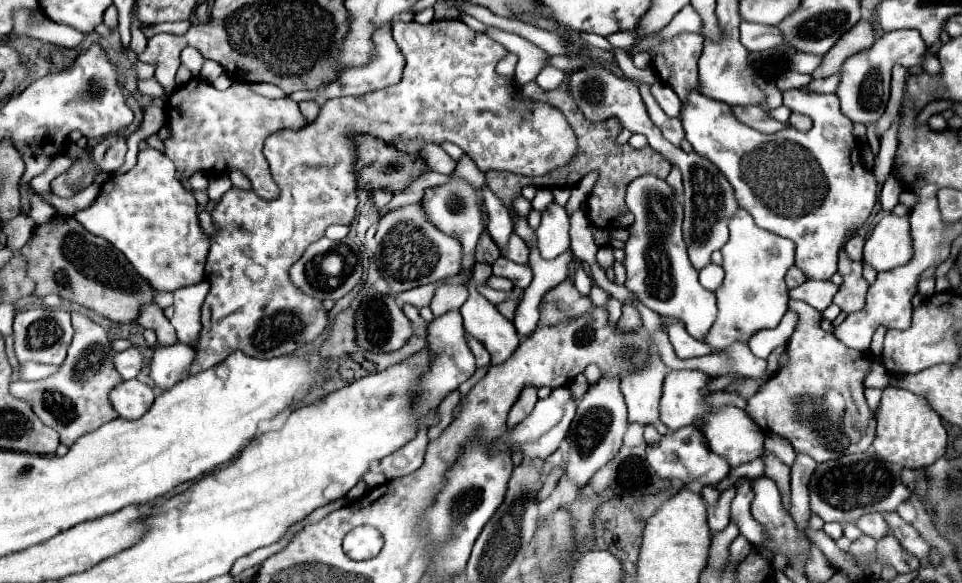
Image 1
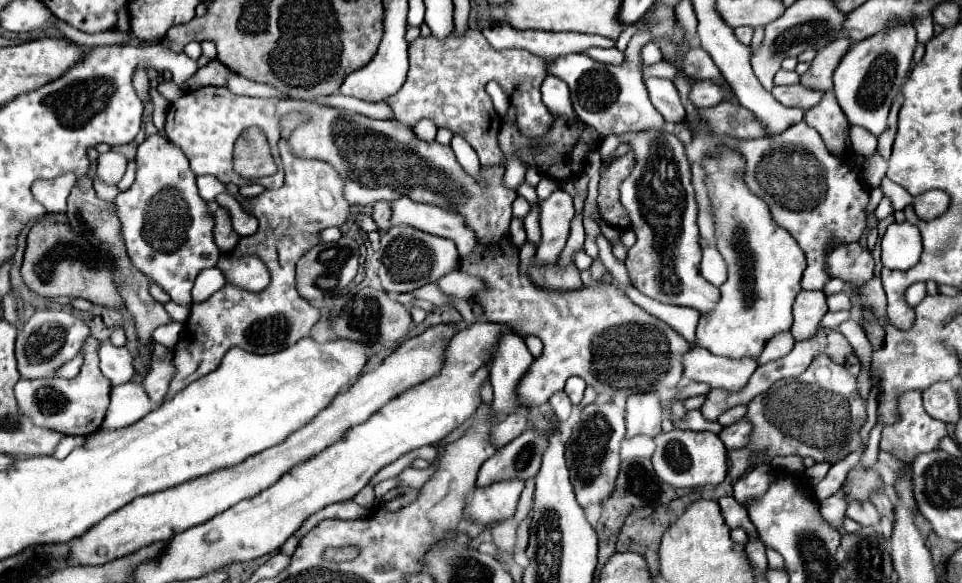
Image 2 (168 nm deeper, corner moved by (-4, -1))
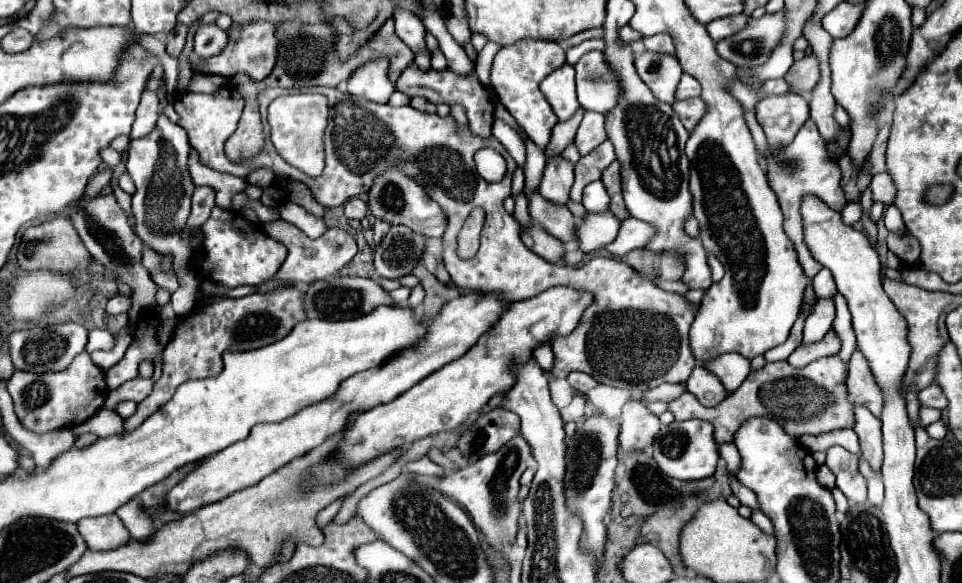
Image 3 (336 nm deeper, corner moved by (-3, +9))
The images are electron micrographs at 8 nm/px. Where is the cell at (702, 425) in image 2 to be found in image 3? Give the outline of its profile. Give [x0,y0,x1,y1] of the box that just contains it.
[668,355,854,443]

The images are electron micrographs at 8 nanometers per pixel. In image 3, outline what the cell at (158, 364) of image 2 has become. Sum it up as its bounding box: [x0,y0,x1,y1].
[102,377,154,411]

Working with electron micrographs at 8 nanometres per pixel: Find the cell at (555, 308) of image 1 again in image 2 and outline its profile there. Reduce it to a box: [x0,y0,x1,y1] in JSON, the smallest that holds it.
[529,265,583,291]

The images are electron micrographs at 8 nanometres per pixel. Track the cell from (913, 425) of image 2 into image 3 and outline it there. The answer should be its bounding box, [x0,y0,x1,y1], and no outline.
[920,407,941,427]

